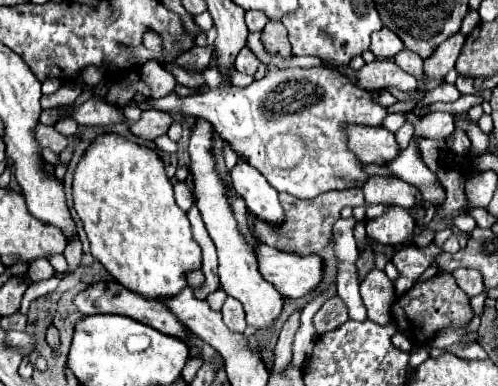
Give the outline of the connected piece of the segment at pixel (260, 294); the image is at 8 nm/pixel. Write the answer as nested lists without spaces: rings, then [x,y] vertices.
[[[198,120],[198,126],[190,138],[190,172],[194,176],[196,202],[198,202],[202,220],[206,224],[206,230],[216,244],[218,264],[220,264],[218,274],[220,274],[220,284],[224,286],[224,292],[244,304],[248,326],[256,328],[258,332],[266,332],[272,328],[276,318],[282,314],[284,300],[280,292],[270,282],[266,282],[264,276],[258,272],[256,256],[236,228],[236,220],[232,216],[232,210],[224,194],[224,182],[214,168],[214,160],[210,154],[210,138],[212,138],[212,126],[206,120]]]

